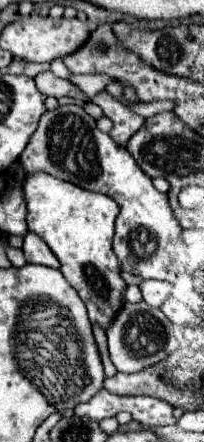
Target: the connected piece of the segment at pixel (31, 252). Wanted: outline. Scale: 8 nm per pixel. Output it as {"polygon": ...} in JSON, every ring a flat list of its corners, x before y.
{"polygon":[[28,232,26,238,24,238,24,242,26,242,26,260,28,262,58,268,58,258,50,252,50,248,46,246,46,242,38,234]]}

